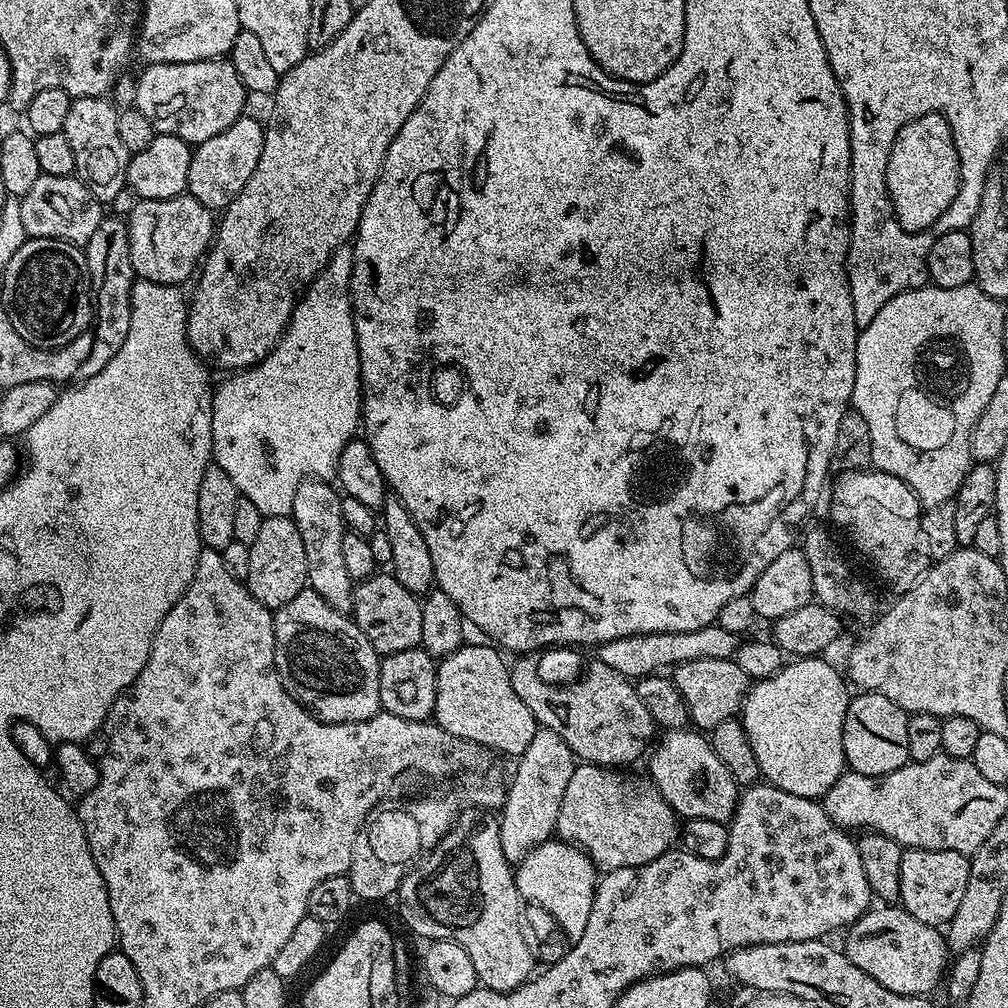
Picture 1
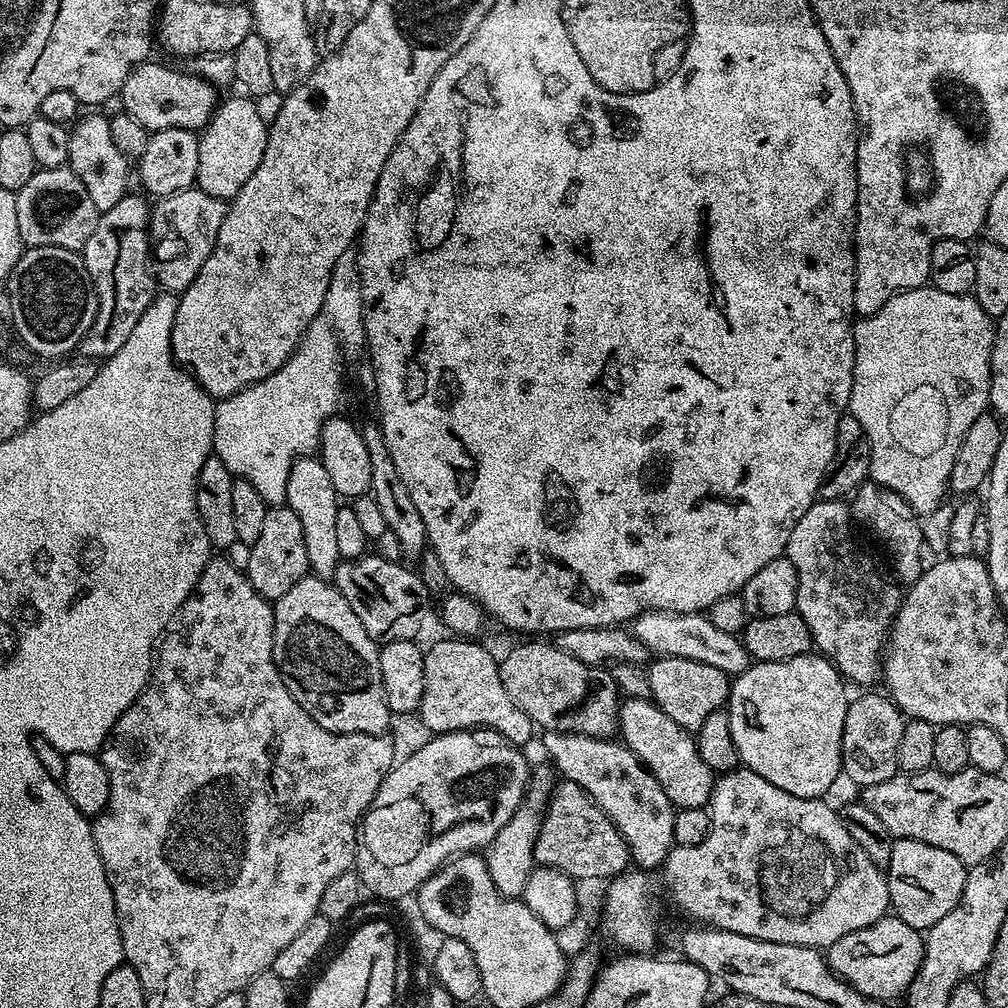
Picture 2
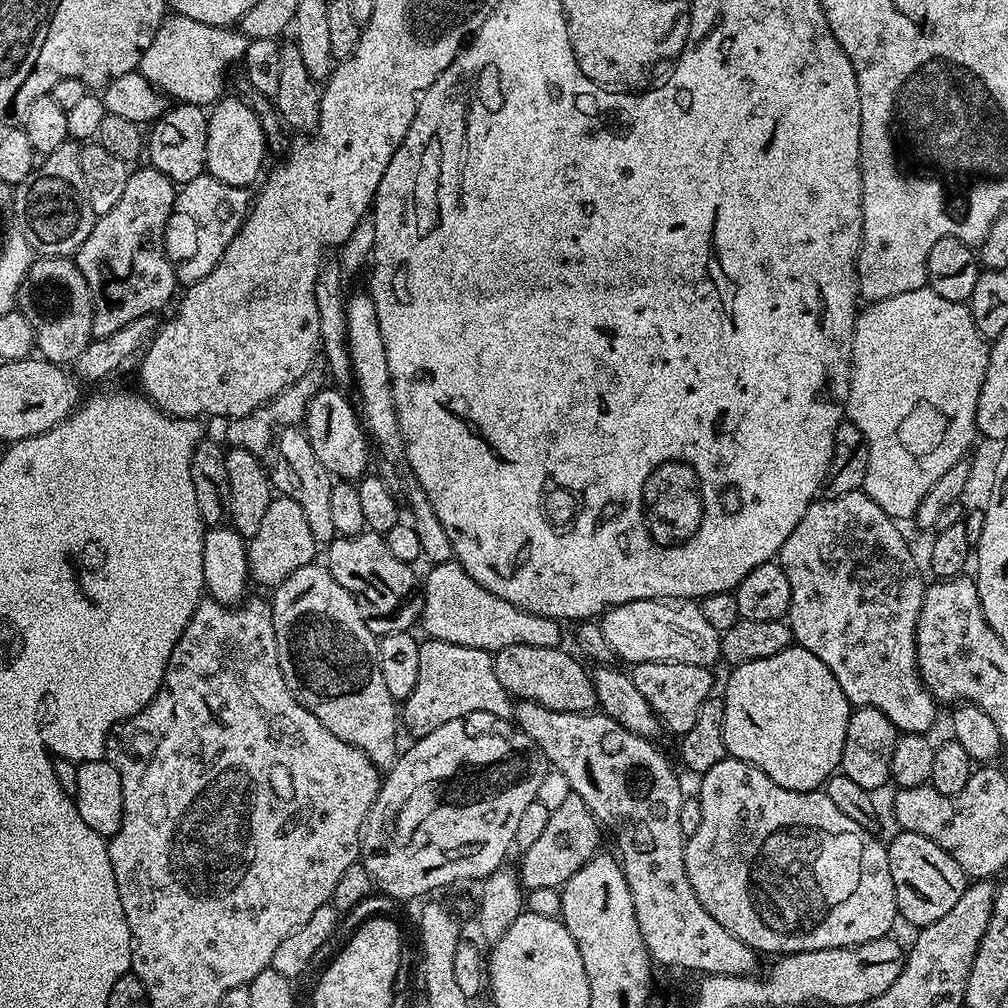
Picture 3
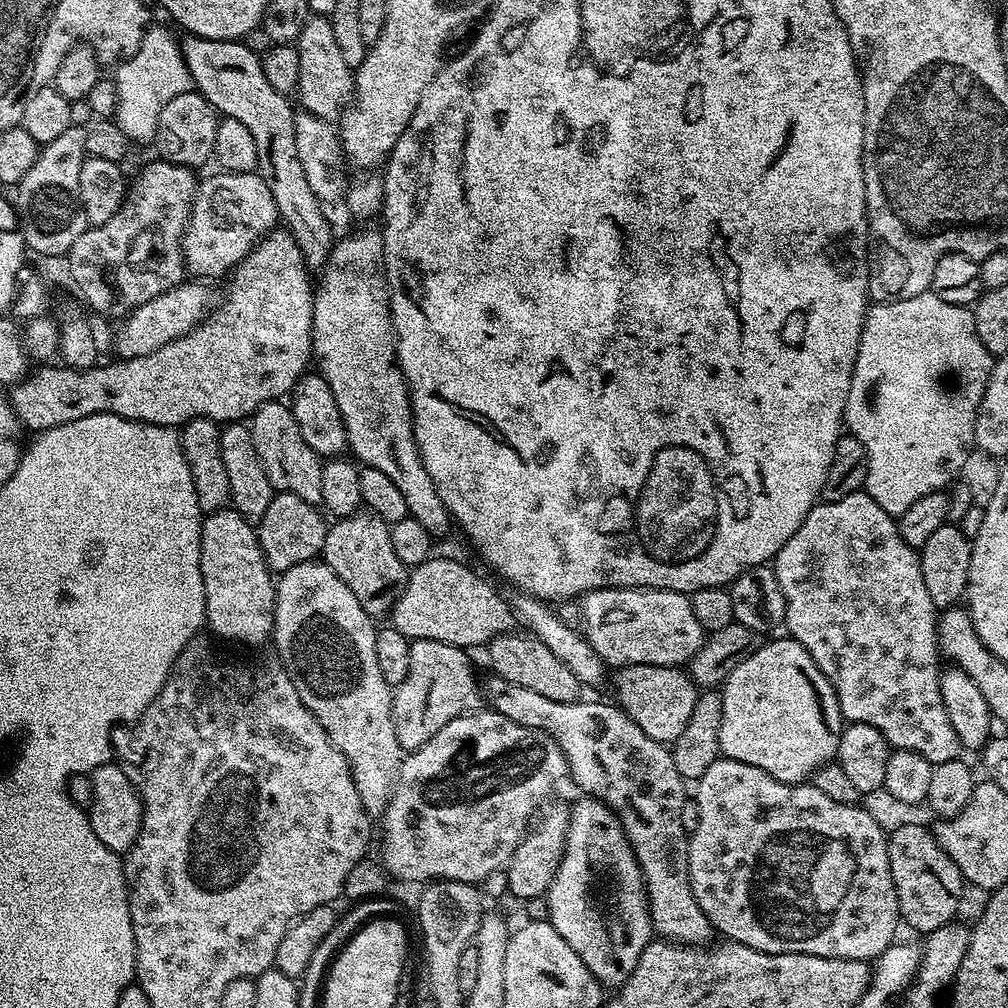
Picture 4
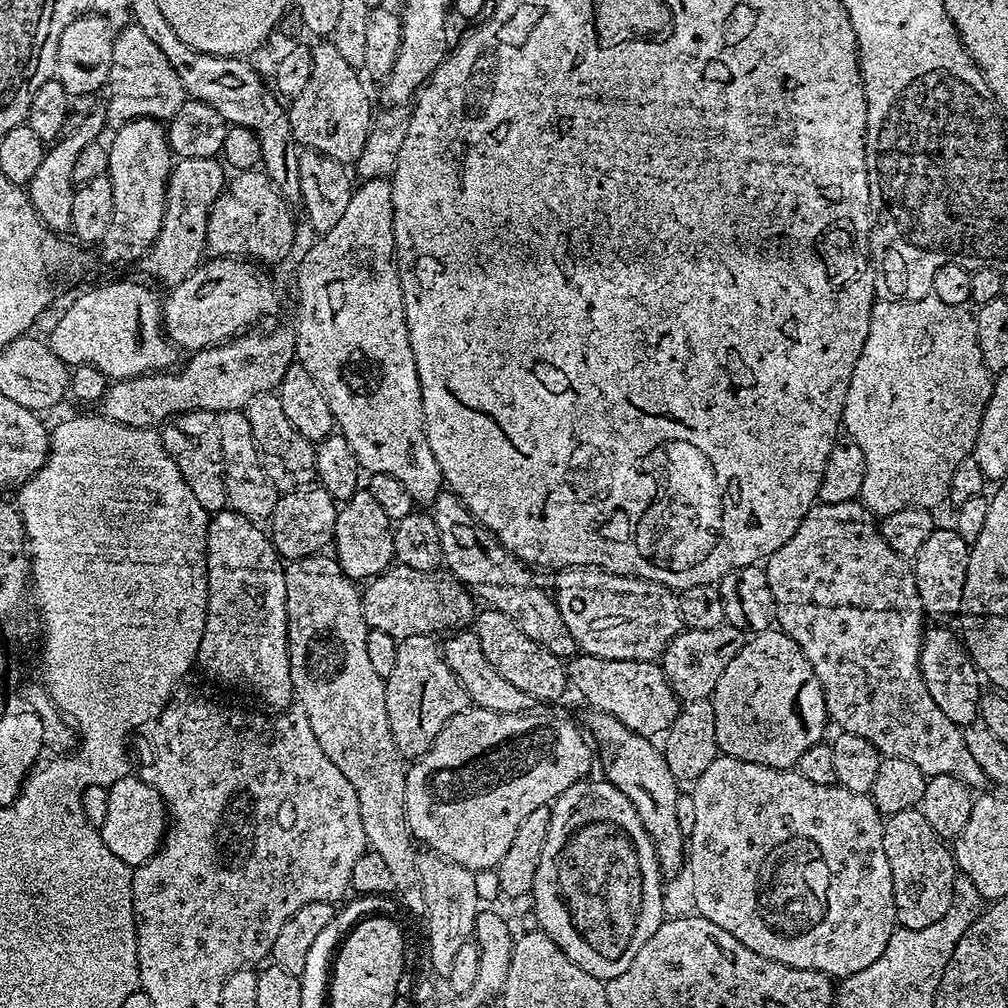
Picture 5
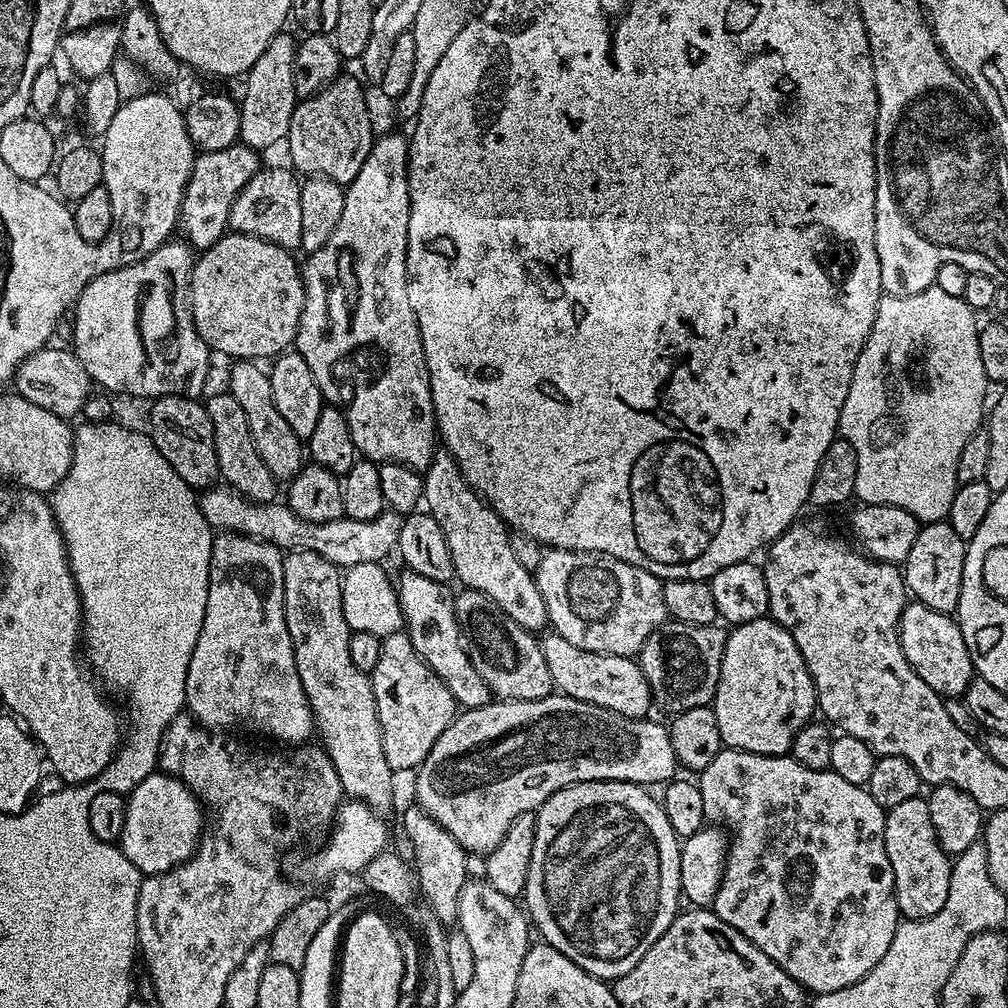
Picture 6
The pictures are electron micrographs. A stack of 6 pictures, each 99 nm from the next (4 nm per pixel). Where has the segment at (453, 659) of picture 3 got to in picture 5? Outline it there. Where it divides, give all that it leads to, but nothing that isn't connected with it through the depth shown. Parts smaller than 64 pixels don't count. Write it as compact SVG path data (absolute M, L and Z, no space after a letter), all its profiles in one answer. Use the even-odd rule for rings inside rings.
M427 635L411 636L399 641L397 662L384 681L390 734L394 734L394 742L400 755L405 758L423 756L436 740L436 735L444 729L446 722L470 706L466 690L450 666L446 666L441 645L432 640L435 639Z

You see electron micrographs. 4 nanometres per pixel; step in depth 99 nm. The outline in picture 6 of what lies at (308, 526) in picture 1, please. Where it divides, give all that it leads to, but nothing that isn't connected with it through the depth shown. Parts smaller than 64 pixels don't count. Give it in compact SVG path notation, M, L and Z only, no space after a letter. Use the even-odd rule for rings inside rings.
M236 360L233 365L228 372L226 388L246 414L246 422L250 426L254 446L258 450L262 462L266 462L266 470L270 470L270 474L276 477L277 481L291 481L292 477L297 476L306 463L305 445L298 438L298 434L294 434L294 430L290 430L286 418L282 418L282 414L278 414L278 406L274 406L274 393L270 390L268 372L260 369L261 365L251 360Z

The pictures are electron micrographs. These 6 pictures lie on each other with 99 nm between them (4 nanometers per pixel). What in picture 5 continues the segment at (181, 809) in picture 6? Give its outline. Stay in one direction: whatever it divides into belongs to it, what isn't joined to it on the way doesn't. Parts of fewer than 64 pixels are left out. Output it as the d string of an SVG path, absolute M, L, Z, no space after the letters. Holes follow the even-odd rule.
M139 775L123 776L118 782L109 784L108 809L106 822L100 827L100 837L106 846L110 846L110 854L114 858L122 858L128 867L135 870L139 864L145 864L155 852L160 850L166 831L166 809L164 799Z

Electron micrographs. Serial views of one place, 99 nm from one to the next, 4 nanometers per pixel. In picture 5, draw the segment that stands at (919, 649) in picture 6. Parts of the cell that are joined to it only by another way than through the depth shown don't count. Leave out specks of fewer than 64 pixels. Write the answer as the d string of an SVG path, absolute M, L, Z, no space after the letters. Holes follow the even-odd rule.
M925 627L920 637L920 669L930 690L930 698L938 705L938 710L950 718L950 722L961 726L977 723L980 714L982 673L972 661L972 656L965 648L963 639L948 628Z

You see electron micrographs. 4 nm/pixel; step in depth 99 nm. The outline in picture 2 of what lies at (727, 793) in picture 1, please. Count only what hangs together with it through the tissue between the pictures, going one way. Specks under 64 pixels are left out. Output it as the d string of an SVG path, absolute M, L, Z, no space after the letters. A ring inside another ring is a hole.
M631 697L621 703L618 713L618 736L629 750L634 753L643 764L658 778L658 786L666 790L666 798L677 809L702 808L712 799L712 789L716 787L717 773L702 760L702 754L698 754L698 746L693 733L686 731L670 714L666 714L651 699Z

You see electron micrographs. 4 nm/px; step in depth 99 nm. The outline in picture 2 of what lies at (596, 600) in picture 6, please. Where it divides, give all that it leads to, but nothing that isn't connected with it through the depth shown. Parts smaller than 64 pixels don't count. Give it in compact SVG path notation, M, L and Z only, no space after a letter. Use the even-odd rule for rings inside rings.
M643 612L631 621L630 630L649 648L651 653L661 656L690 658L694 662L706 662L708 666L718 666L718 670L727 672L735 678L747 670L750 657L743 639L737 634L726 634L718 630L707 615L698 612Z

